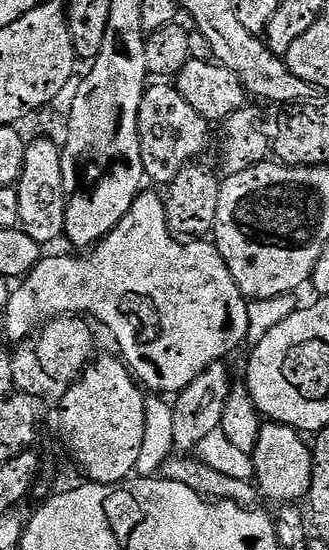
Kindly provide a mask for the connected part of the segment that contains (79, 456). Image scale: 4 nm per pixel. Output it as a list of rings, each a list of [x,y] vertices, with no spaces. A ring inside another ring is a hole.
[[[99,356],[62,397],[62,433],[77,468],[91,482],[118,485],[135,472],[146,445],[146,401],[135,374],[117,356]]]

